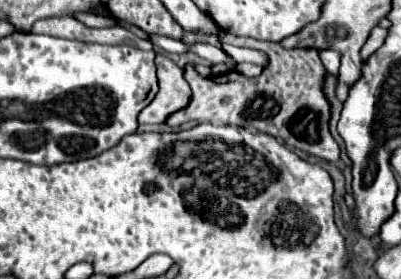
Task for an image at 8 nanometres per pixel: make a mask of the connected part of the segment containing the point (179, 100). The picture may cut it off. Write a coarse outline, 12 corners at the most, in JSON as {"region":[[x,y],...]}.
{"region":[[156,54],[159,90],[140,124],[162,124],[190,100],[184,70]]}

